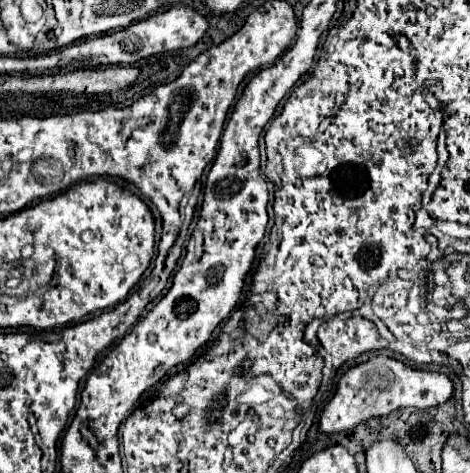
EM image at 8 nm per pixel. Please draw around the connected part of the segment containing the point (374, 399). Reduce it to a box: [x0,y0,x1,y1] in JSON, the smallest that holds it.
[320,356,452,436]

